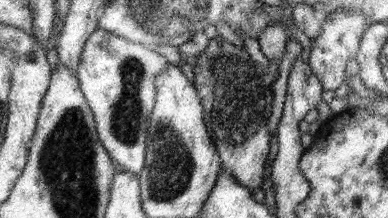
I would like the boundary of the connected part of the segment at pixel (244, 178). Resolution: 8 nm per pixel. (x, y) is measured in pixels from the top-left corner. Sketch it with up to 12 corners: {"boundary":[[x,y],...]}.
{"boundary":[[221,35],[191,61],[223,169],[257,191],[278,60]]}

